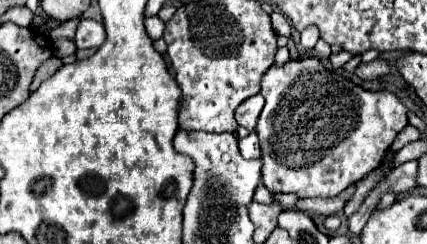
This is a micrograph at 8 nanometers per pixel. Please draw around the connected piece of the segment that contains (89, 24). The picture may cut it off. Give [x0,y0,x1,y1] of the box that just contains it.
[74,18,106,48]

